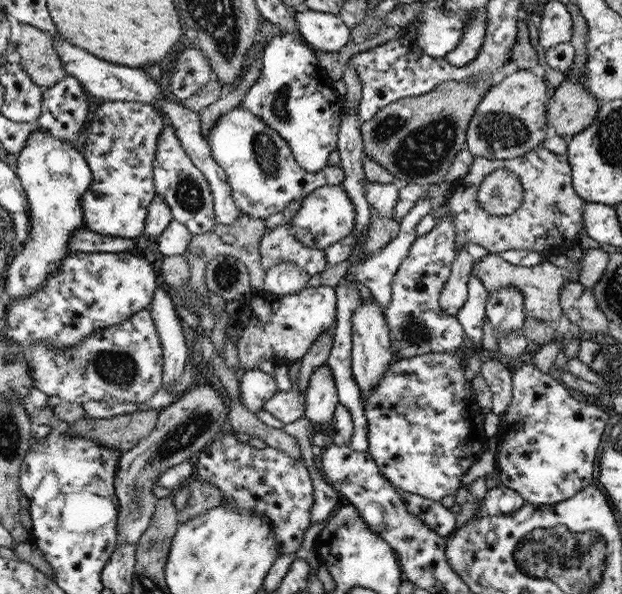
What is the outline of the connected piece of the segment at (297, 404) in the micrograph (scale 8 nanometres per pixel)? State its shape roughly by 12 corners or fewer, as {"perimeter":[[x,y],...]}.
{"perimeter":[[278,390],[263,404],[285,424],[303,417],[305,394]]}

